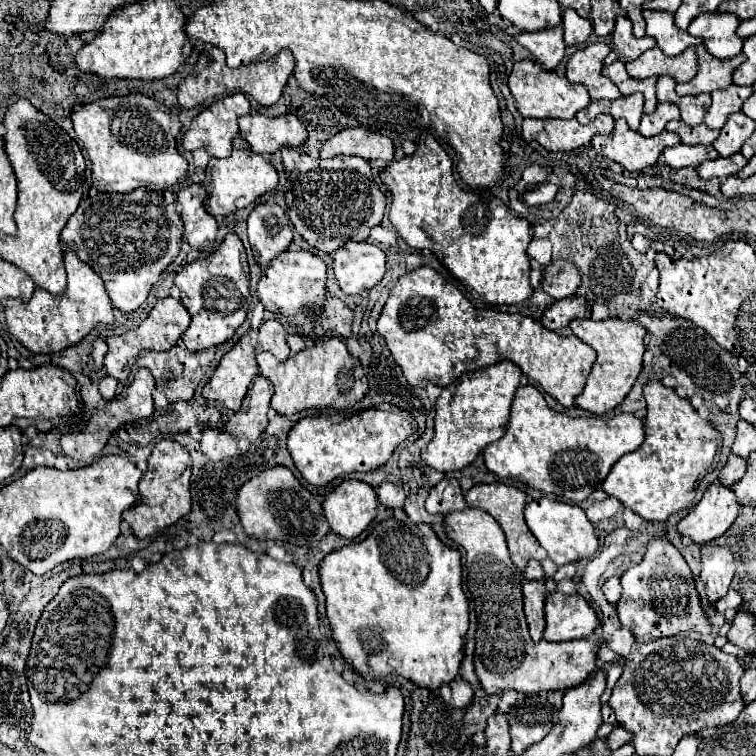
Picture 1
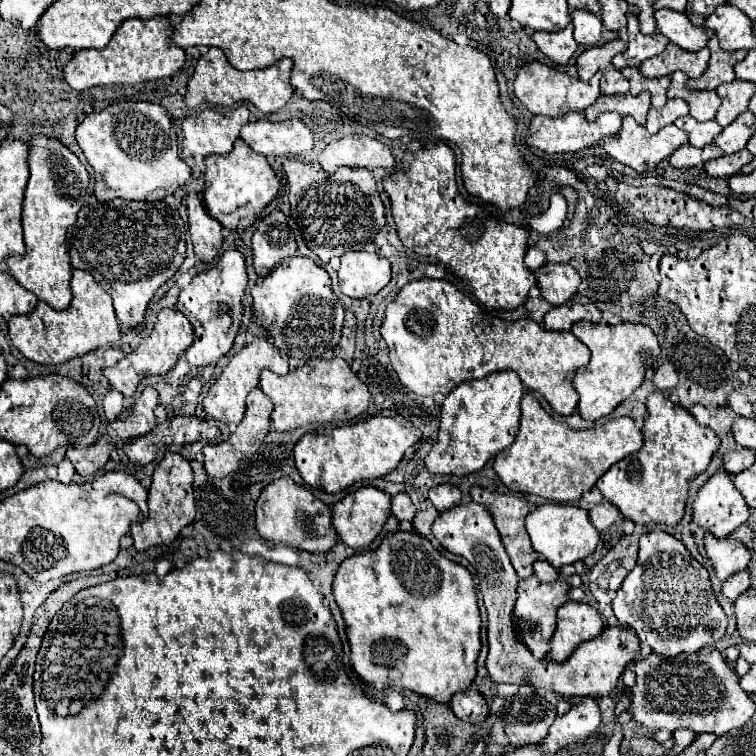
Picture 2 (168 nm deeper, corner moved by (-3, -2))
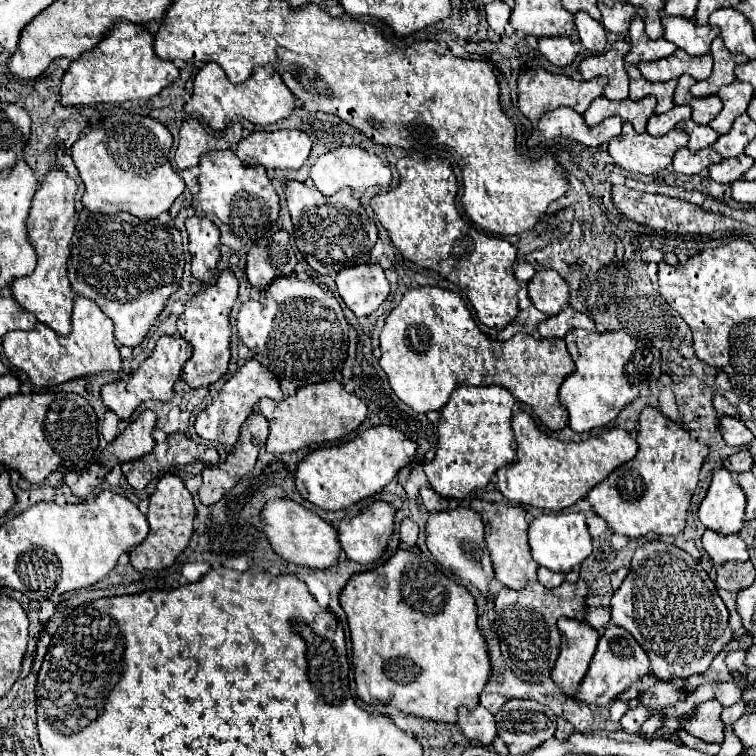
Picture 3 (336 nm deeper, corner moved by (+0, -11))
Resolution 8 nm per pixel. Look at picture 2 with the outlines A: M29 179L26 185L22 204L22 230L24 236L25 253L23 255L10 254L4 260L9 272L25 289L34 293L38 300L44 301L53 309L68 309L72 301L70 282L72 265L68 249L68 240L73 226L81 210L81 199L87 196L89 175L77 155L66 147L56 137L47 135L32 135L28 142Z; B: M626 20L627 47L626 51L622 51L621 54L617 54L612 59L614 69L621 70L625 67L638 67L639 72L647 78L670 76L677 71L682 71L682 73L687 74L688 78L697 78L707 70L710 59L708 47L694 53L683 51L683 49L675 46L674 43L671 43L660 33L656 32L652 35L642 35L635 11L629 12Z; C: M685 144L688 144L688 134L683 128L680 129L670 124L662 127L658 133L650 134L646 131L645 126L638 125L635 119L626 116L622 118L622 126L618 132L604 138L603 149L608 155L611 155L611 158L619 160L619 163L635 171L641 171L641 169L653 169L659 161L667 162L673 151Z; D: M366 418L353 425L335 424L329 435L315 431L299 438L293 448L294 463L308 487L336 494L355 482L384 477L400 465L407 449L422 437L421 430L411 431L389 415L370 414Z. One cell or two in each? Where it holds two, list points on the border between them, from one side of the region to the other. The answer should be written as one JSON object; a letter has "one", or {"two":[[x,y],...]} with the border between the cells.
{"A":"one","B":{"two":[[670,42],[660,52],[643,60],[637,66]]},"C":"one","D":"one"}

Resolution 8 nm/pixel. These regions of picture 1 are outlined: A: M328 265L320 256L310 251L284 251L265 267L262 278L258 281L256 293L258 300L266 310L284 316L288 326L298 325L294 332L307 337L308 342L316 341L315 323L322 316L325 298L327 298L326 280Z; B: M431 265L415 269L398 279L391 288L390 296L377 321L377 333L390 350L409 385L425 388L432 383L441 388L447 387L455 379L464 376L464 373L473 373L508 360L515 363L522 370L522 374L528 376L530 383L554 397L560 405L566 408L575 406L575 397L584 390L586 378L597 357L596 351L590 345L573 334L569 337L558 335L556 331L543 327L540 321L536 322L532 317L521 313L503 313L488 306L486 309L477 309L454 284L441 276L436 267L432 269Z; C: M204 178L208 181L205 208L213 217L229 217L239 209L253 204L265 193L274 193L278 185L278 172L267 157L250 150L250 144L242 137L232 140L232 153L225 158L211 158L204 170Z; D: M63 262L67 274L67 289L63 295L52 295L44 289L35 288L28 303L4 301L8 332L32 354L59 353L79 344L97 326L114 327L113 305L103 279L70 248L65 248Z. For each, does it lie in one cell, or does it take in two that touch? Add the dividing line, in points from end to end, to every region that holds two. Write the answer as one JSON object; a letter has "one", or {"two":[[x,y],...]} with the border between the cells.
{"A":"one","B":"one","C":"one","D":"one"}

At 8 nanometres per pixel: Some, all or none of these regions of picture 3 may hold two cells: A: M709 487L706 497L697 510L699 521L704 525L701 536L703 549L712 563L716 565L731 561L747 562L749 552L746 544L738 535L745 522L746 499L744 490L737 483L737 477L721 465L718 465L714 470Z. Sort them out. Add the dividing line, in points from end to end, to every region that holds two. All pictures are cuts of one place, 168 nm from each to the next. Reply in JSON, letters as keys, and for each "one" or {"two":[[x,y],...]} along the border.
{"A":{"two":[[704,529],[712,529],[721,534],[737,533]]}}

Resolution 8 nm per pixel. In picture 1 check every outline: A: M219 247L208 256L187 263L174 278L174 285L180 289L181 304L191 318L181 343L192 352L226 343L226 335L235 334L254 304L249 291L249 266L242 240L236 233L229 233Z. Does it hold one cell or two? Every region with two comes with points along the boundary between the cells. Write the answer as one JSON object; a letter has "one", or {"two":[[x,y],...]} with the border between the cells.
{"A":"one"}

